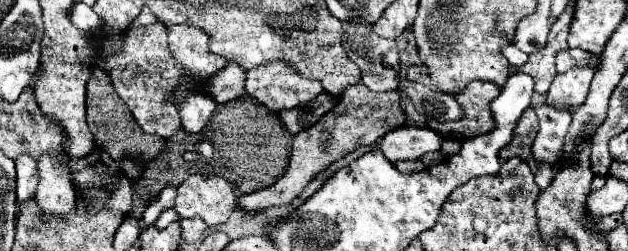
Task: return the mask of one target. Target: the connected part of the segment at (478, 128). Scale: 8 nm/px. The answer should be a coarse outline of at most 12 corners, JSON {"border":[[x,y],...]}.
{"border":[[470,82],[454,94],[464,118],[426,120],[442,138],[466,140],[496,128],[490,102],[492,82]]}

